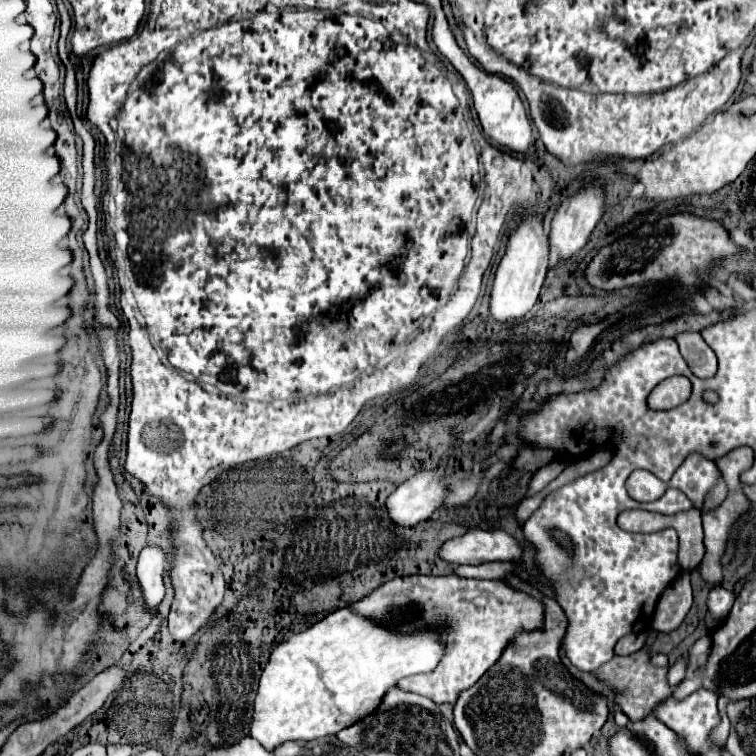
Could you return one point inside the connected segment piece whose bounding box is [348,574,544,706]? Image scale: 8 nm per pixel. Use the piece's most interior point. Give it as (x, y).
(475, 619)

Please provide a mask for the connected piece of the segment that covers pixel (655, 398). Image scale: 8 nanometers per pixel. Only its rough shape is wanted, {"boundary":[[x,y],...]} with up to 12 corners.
{"boundary":[[685,376],[663,380],[652,390],[647,404],[668,410],[691,394]]}

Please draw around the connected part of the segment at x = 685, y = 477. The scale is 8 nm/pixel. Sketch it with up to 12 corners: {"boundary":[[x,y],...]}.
{"boundary":[[690,454],[670,486],[702,508],[720,470],[700,454]]}

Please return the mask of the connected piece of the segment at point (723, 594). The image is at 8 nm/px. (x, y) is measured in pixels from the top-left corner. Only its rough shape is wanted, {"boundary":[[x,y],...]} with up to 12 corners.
{"boundary":[[722,586],[708,594],[708,610],[716,620],[730,614],[735,595]]}

